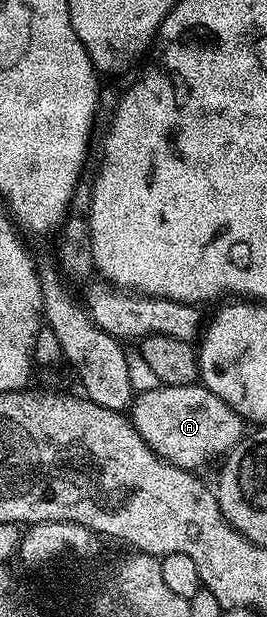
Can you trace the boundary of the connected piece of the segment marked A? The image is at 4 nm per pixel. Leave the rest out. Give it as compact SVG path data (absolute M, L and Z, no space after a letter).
M199 382L185 386L159 385L153 390L138 393L129 409L129 419L144 442L158 457L173 466L188 470L199 470L202 464L209 463L214 456L222 457L245 435L243 417L237 415L228 404L221 402L221 398L217 398L217 394L213 394Z

